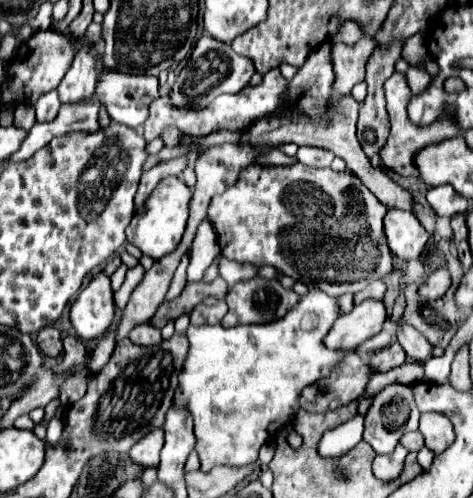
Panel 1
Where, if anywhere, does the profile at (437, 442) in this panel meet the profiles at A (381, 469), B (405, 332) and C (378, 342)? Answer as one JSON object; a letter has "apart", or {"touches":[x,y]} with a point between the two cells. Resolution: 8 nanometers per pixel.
{"A":"apart","B":"apart","C":"apart"}

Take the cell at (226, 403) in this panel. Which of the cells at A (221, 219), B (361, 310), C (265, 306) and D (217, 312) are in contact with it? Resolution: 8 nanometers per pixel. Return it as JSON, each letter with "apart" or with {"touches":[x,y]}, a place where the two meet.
{"A":{"touches":[323,291]},"B":{"touches":[326,335]},"C":{"touches":[261,323]},"D":{"touches":[205,324]}}

